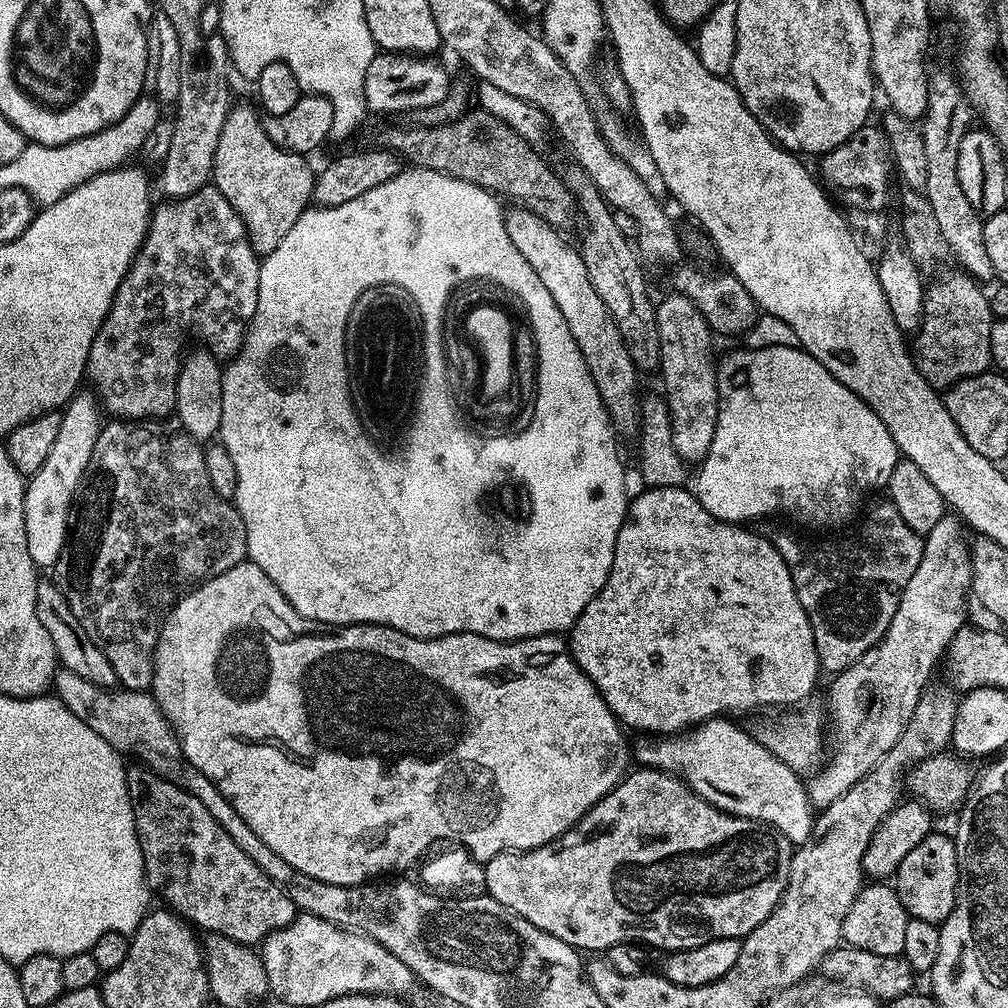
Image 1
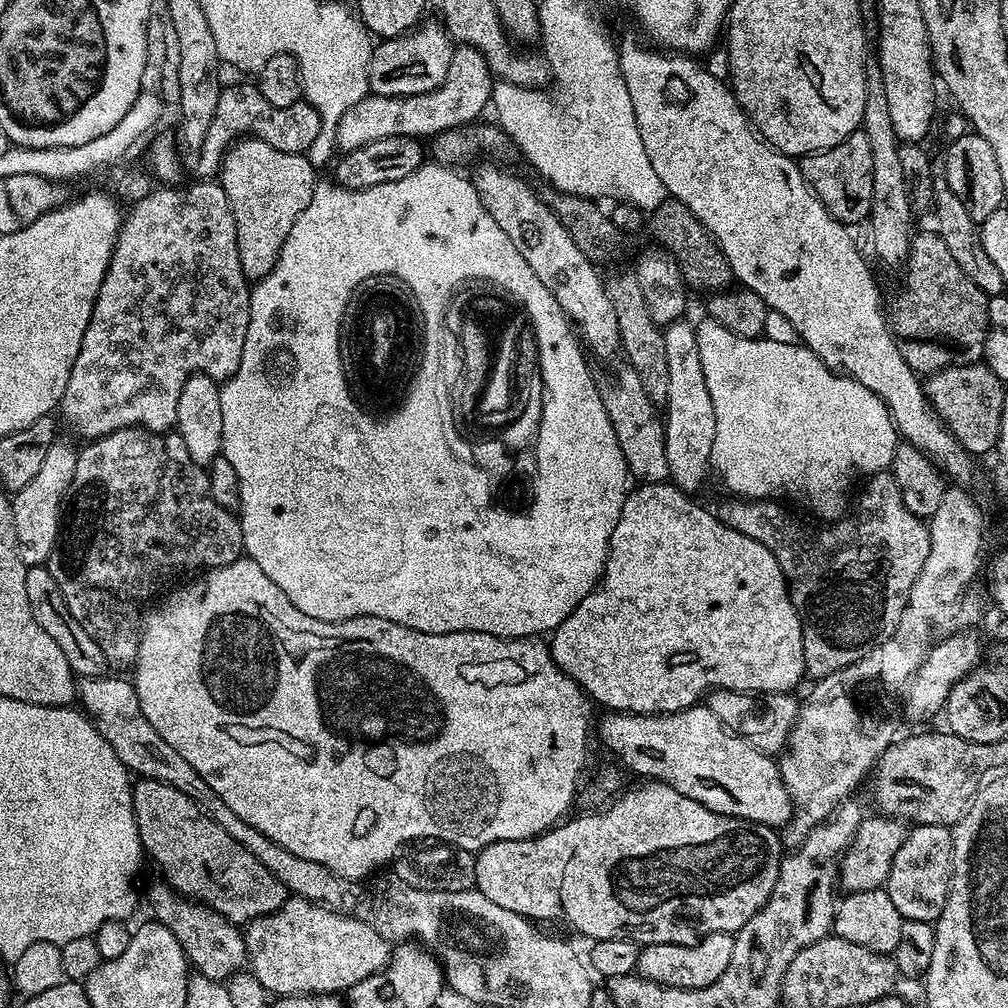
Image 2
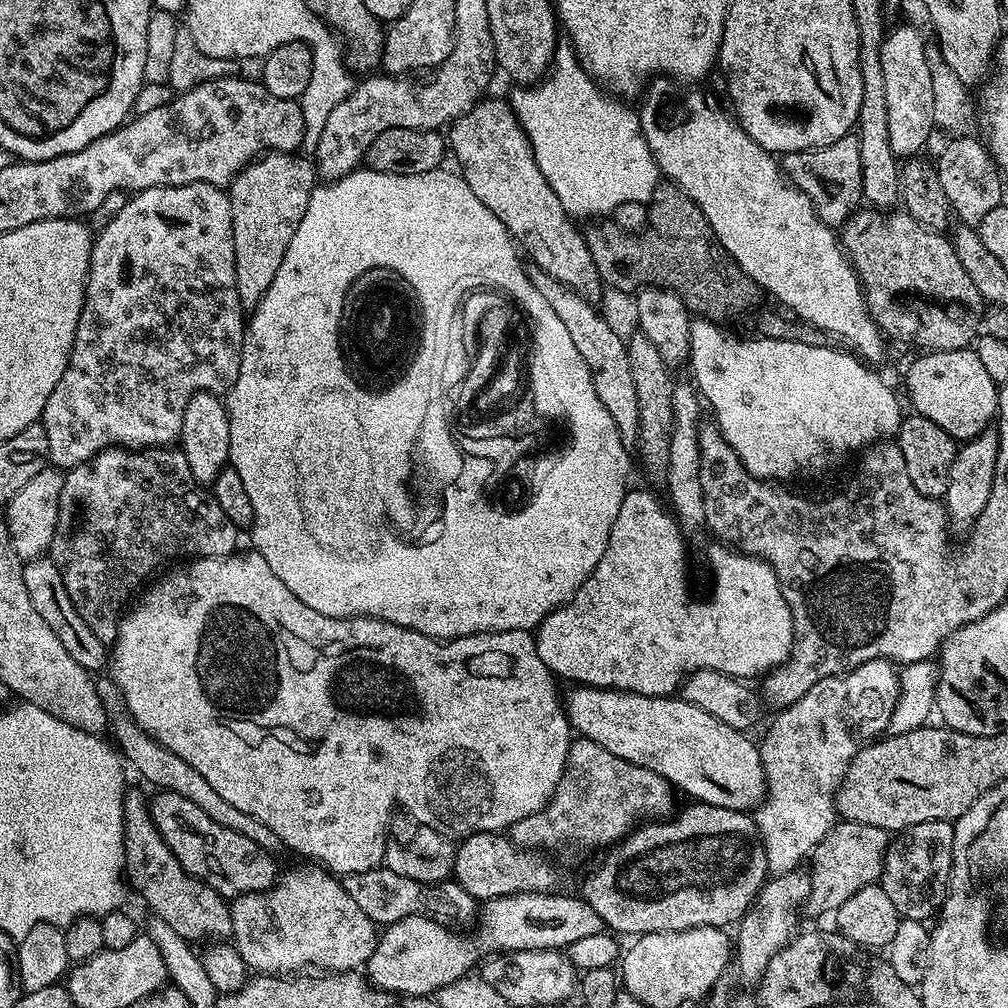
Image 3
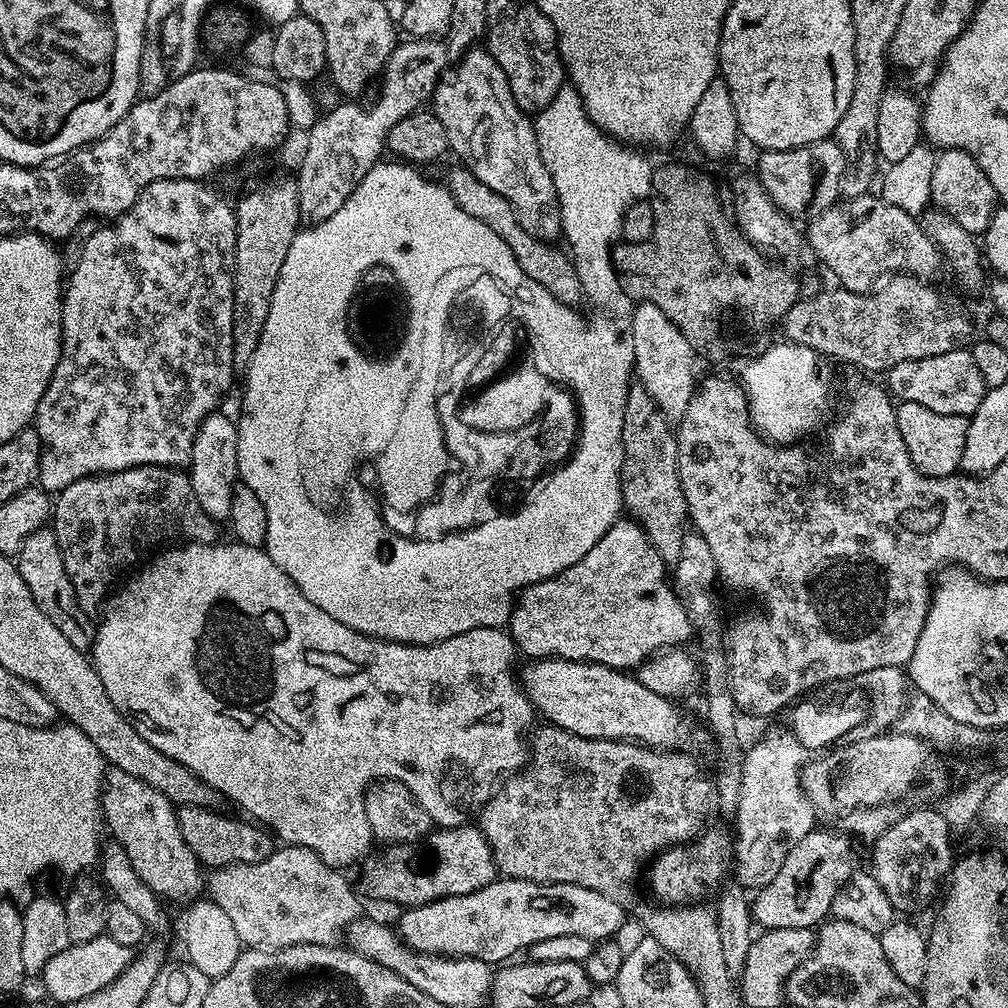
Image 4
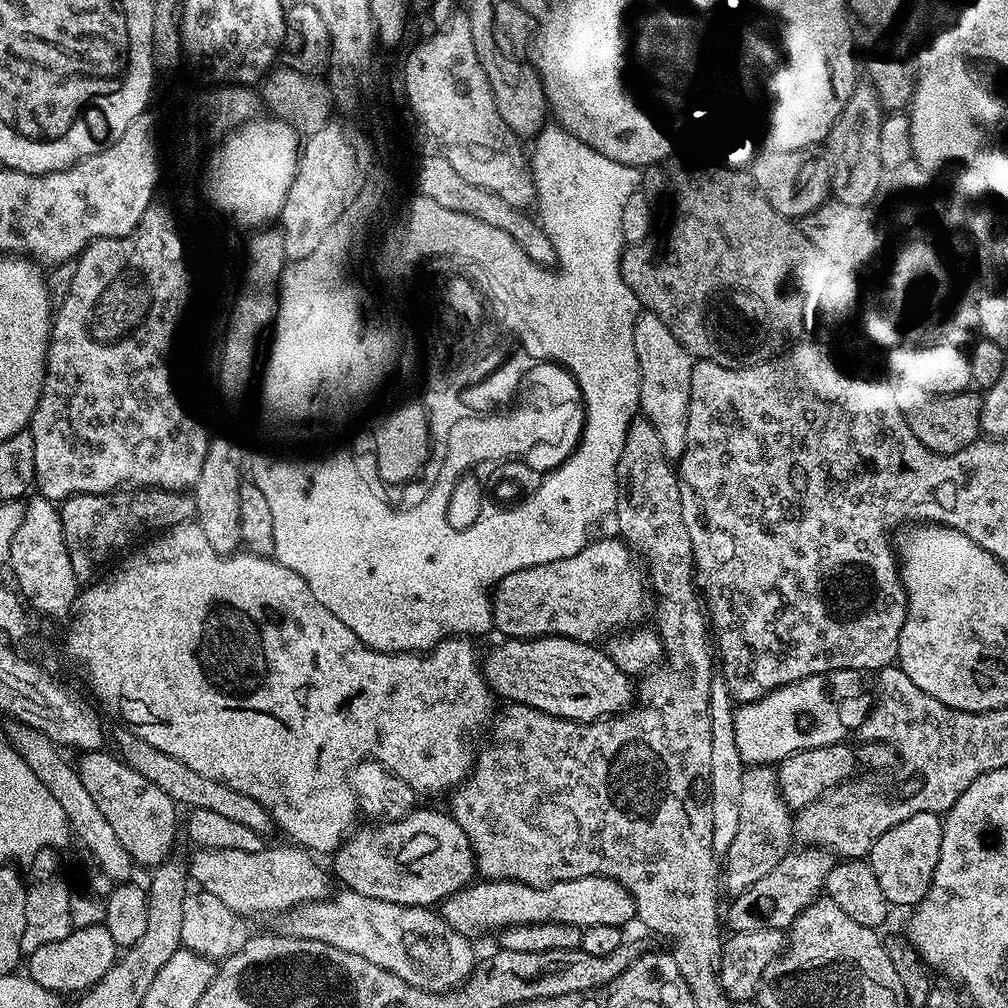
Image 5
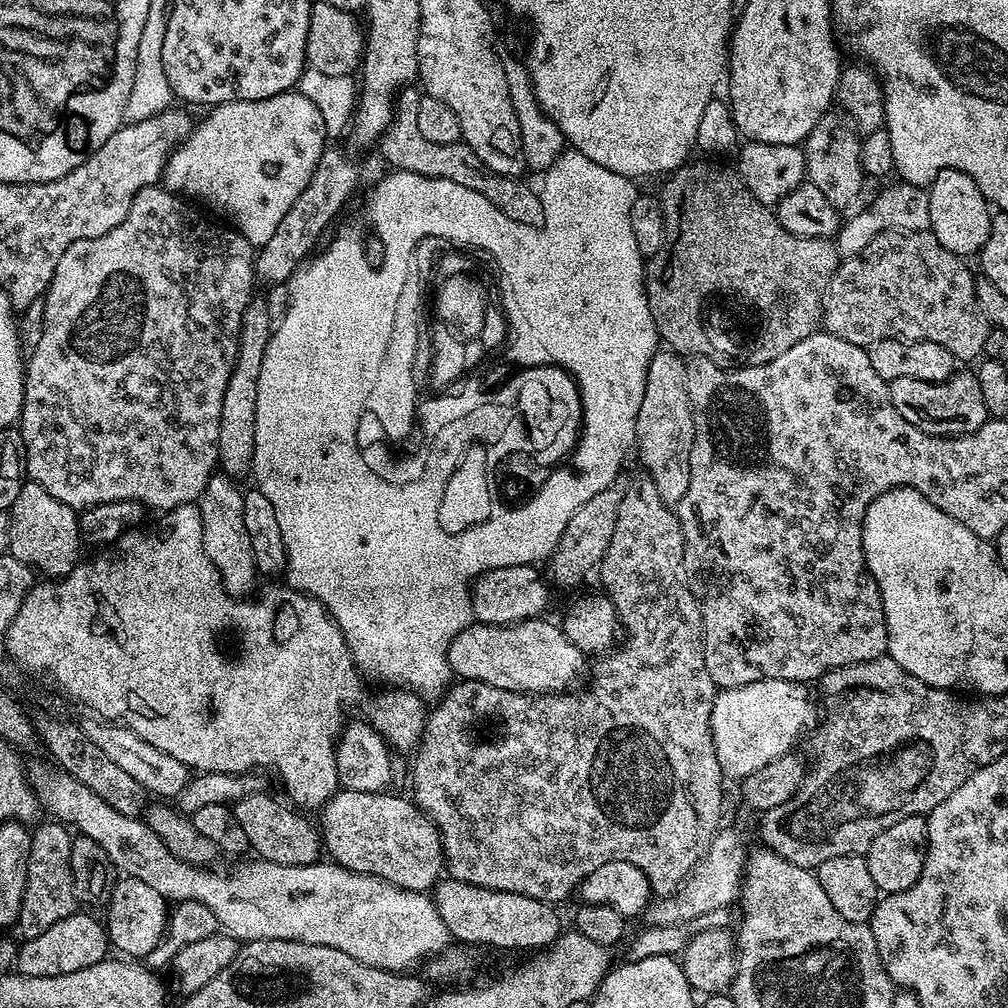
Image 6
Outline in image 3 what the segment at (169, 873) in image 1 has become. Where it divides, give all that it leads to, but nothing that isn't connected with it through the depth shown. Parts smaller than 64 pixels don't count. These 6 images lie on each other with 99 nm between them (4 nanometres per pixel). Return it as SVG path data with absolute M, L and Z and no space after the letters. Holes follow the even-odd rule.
M163 790L151 797L152 821L162 834L166 846L178 858L178 862L194 878L198 878L206 886L210 886L218 895L225 898L245 896L251 892L266 892L278 879L276 872L277 857L267 852L258 842L246 838L246 834L238 834L226 826L218 826L206 810L194 806L190 798L182 798L182 794Z

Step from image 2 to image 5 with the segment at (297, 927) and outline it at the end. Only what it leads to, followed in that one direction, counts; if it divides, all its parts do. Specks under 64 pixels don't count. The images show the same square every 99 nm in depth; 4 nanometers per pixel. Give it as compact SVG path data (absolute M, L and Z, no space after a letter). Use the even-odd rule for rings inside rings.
M265 846L260 852L247 852L246 850L214 850L213 848L196 848L193 856L187 857L188 874L193 881L197 880L203 891L214 894L230 910L234 910L239 916L251 918L251 916L264 916L267 912L291 913L302 904L323 900L329 895L328 880L330 876L315 864L313 857L305 849L299 846L287 846L288 848L272 848Z

